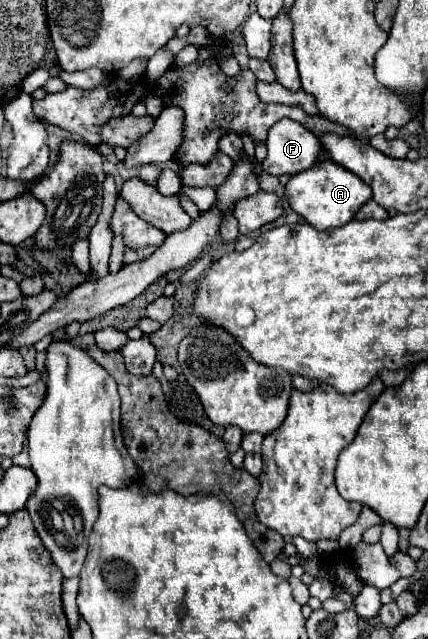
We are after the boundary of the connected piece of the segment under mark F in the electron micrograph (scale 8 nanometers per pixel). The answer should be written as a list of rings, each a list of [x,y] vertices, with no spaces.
[[[283,117],[269,129],[267,157],[261,167],[269,175],[295,175],[309,169],[321,151],[321,141],[297,121]]]

